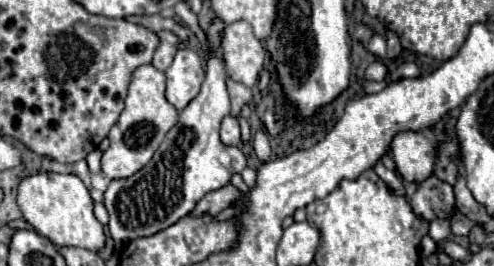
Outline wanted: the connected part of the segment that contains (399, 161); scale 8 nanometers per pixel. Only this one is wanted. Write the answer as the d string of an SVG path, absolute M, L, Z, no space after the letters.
M422 131L396 133L390 143L390 155L402 179L414 183L424 181L432 173L436 161L436 149Z

